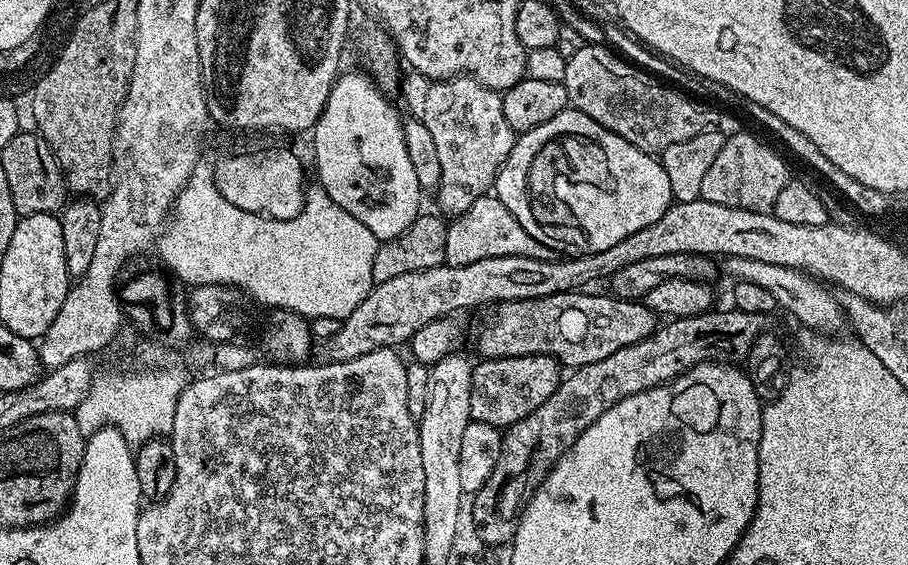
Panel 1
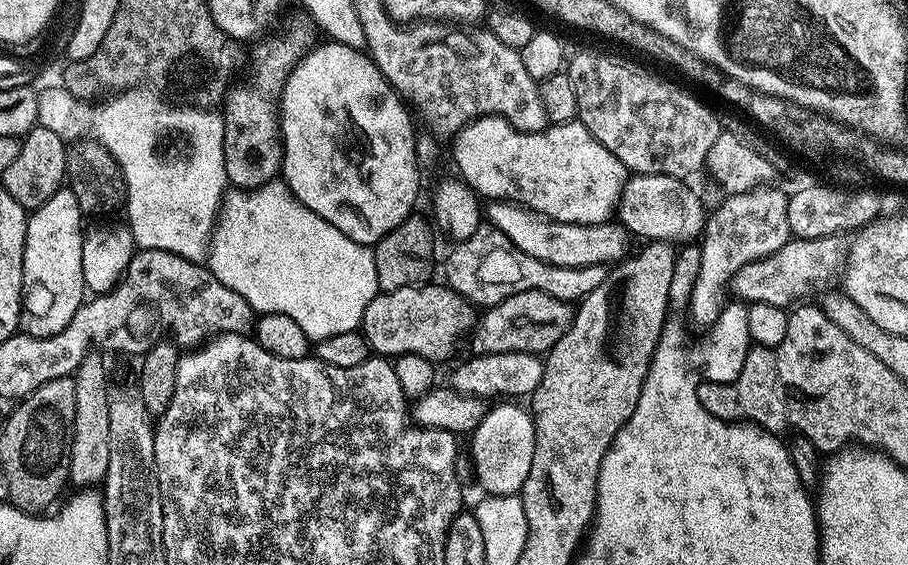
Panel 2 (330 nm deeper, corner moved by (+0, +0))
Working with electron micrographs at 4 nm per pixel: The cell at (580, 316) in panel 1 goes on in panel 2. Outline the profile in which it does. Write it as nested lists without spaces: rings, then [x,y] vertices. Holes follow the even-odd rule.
[[[429,282],[414,286],[406,286],[393,292],[377,292],[376,297],[366,306],[362,333],[368,342],[368,347],[377,357],[395,358],[402,354],[422,354],[422,358],[433,362],[448,360],[456,352],[460,339],[467,337],[478,323],[478,312],[474,305],[462,294],[449,288],[447,283]]]

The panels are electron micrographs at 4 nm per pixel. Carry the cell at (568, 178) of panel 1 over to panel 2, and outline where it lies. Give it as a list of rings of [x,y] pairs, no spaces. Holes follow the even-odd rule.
[[[479,116],[462,131],[456,133],[454,143],[456,145],[452,148],[452,156],[456,159],[457,170],[460,171],[457,172],[459,179],[463,180],[470,189],[479,193],[481,197],[487,198],[489,196],[487,198],[489,201],[506,200],[513,204],[523,204],[525,208],[533,208],[538,214],[548,216],[551,220],[566,222],[567,224],[602,224],[611,221],[617,211],[626,179],[625,166],[622,162],[618,162],[618,158],[614,158],[614,154],[610,154],[610,150],[606,150],[606,146],[602,146],[602,142],[594,139],[590,130],[586,130],[586,126],[582,123],[552,124],[543,132],[520,132],[500,116]]]

